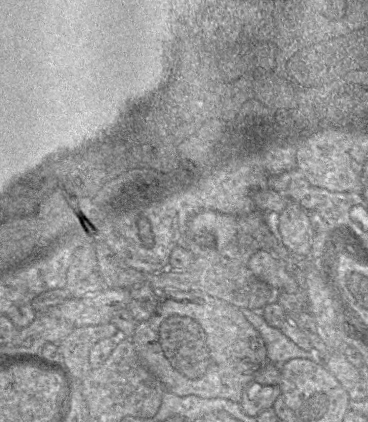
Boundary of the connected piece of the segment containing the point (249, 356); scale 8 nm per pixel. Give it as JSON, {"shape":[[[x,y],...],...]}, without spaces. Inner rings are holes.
{"shape":[[[163,290],[159,292],[159,301],[154,313],[149,319],[138,322],[138,325],[131,337],[131,341],[142,365],[159,381],[161,381],[166,386],[167,390],[179,396],[197,395],[203,398],[226,398],[235,402],[240,402],[245,387],[269,362],[265,343],[259,332],[246,319],[243,310],[203,291]]]}

